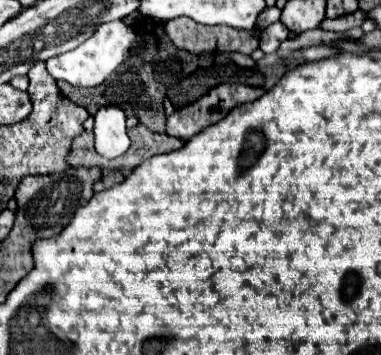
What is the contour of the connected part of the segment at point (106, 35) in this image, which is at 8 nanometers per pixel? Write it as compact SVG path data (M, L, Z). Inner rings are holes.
M122 20L106 22L94 32L92 38L88 38L78 48L46 60L48 74L54 80L66 80L78 88L94 88L102 84L128 58L132 44L136 44L136 32L130 30L130 26L126 26Z

